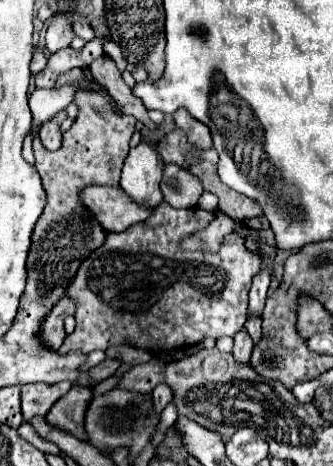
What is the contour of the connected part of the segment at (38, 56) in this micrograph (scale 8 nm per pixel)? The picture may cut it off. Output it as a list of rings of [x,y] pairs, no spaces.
[[[36,46],[30,63],[32,78],[35,74],[42,71],[45,68],[46,64],[47,60],[45,58],[44,52]]]

